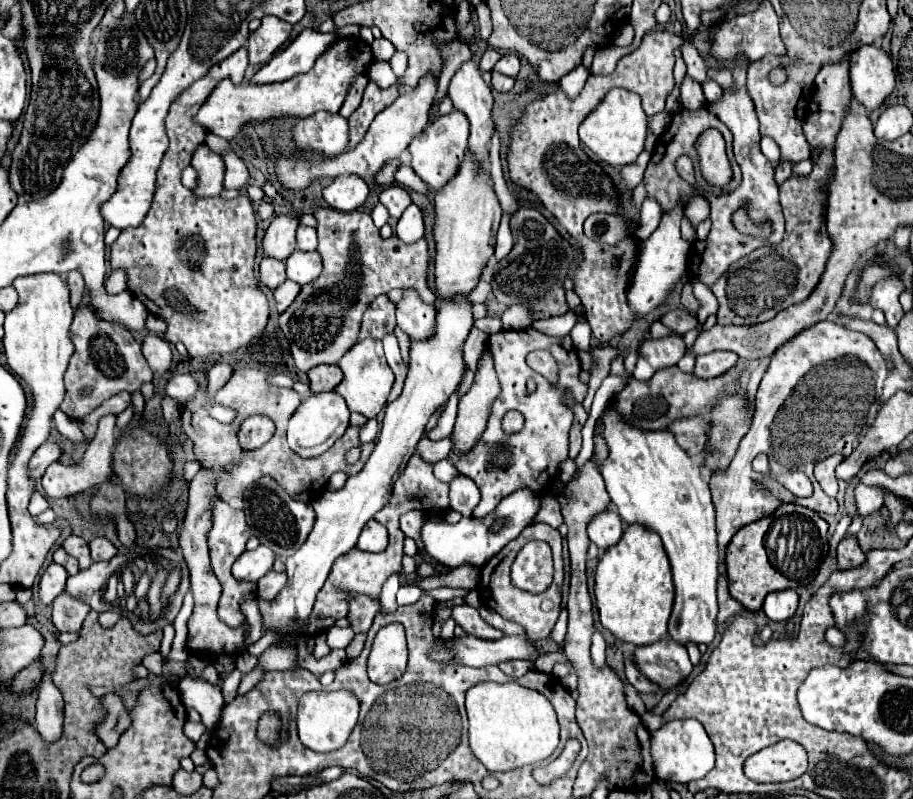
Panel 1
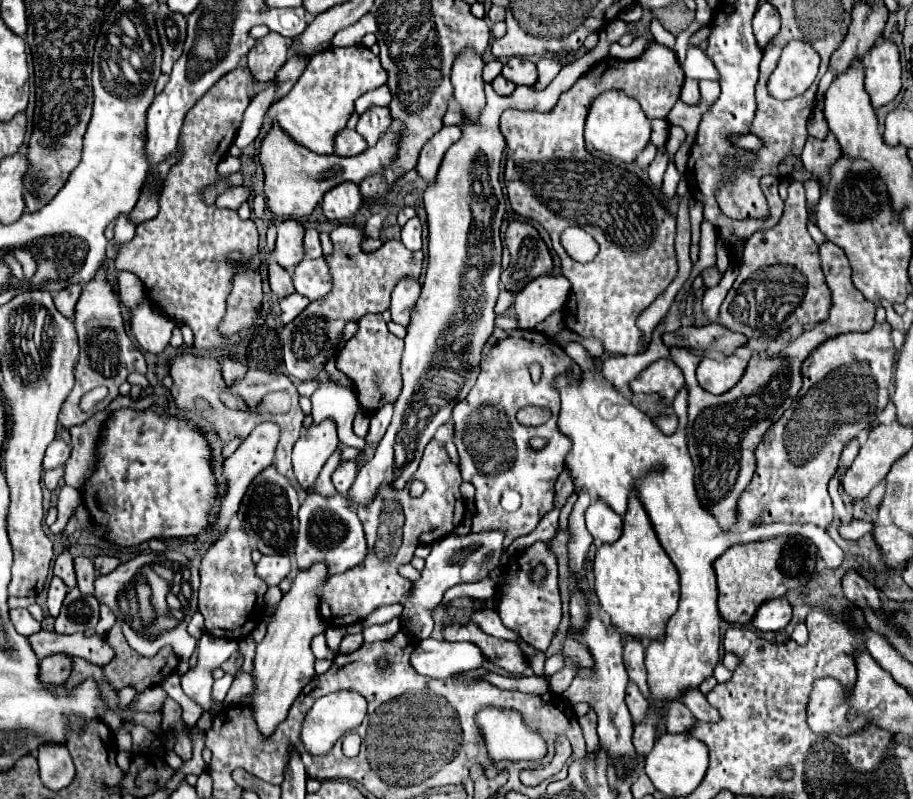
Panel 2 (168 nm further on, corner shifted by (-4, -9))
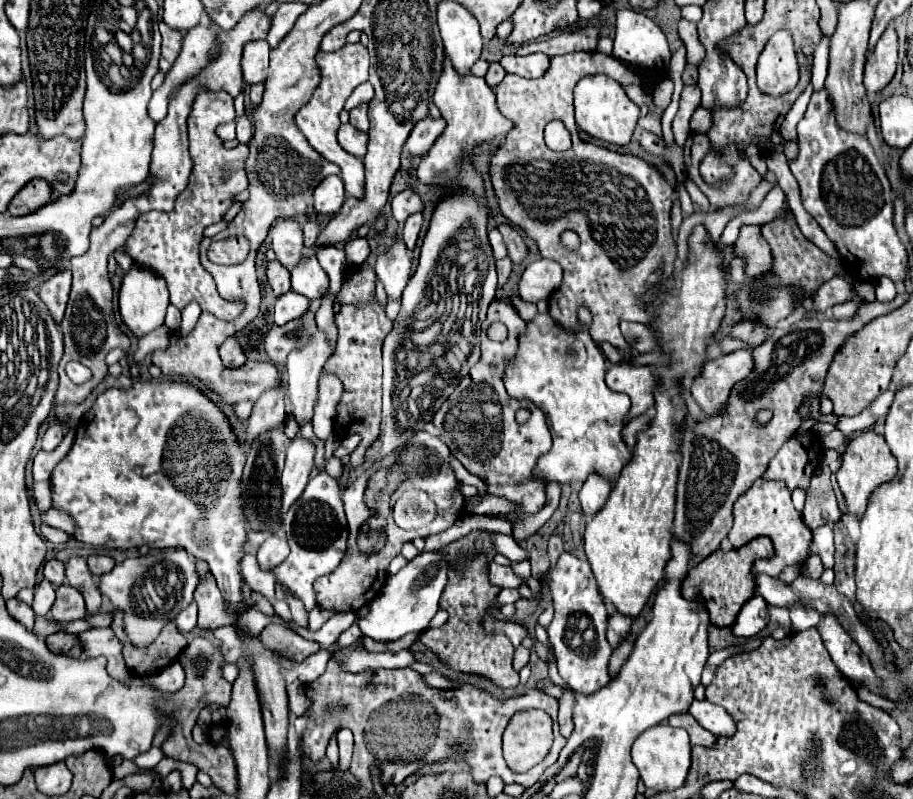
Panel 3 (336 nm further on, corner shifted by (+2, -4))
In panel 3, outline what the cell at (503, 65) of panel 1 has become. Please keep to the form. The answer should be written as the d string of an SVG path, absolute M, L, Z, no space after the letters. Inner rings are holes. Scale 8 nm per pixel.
M529 54L529 56L503 56L501 66L509 74L517 74L521 78L541 78L549 70L549 56L547 54Z

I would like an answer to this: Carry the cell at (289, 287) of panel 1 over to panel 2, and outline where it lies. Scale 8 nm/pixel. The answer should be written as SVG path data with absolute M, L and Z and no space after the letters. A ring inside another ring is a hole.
M291 293L285 299L281 299L281 321L289 323L293 321L305 307L309 305L309 299L299 295L299 293Z

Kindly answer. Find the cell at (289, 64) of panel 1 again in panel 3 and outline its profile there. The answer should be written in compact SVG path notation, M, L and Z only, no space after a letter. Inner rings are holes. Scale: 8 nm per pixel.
M243 114L243 116L239 118L239 122L237 122L237 140L239 140L241 144L247 144L247 142L251 140L251 136L253 136L251 118L249 118L247 114Z

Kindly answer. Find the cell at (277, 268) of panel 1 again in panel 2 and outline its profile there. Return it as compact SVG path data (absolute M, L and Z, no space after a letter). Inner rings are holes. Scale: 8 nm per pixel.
M275 261L269 263L269 285L277 297L287 297L295 291L293 281L291 281L291 273L287 269L279 267Z

